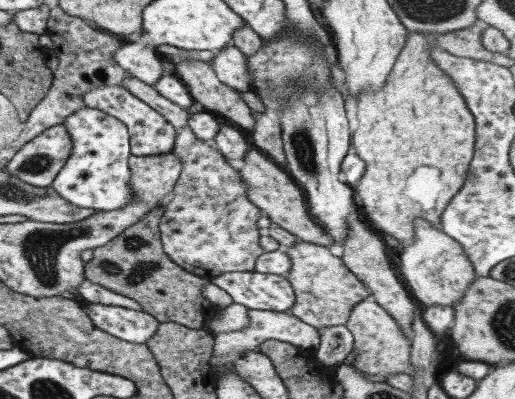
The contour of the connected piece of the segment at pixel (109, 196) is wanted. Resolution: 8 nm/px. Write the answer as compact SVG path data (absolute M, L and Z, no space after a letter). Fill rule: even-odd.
M84 107L76 110L63 123L72 137L73 149L64 167L51 183L53 191L65 200L81 207L100 211L123 208L135 198L131 190L131 171L128 158L131 156L129 132L126 125L100 109Z

